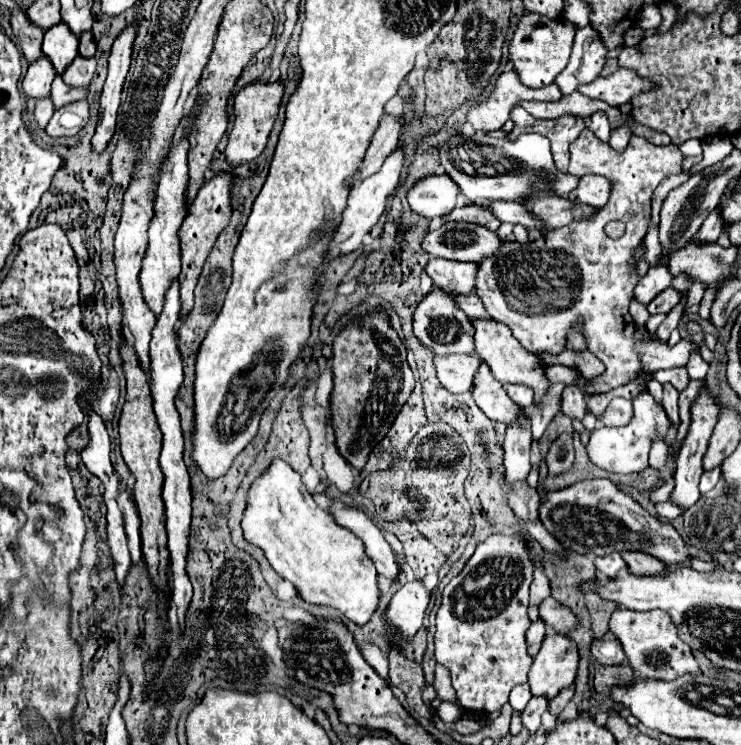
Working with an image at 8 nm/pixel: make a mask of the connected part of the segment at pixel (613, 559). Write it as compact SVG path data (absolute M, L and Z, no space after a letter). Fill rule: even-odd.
M616 552L610 554L610 556L604 556L604 558L596 558L594 564L596 564L596 570L598 570L604 578L616 578L616 574L626 568L622 556L616 554Z

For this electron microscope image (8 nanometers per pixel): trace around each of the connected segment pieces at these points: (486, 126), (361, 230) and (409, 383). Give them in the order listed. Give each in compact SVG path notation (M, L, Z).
M508 70L508 72L500 74L492 96L486 102L482 102L480 106L470 108L468 122L474 126L474 130L484 130L484 132L502 130L504 122L510 118L510 112L518 102L522 102L522 100L556 102L560 98L562 98L562 92L556 82L552 82L544 88L532 90L532 88L520 84L516 70Z
M396 148L384 162L384 166L372 174L370 178L362 180L360 184L354 184L350 196L348 196L348 208L344 210L342 214L342 222L340 226L336 228L334 232L334 240L330 242L330 250L328 250L328 258L332 258L332 254L338 250L338 254L348 254L356 248L360 248L362 244L362 238L372 230L372 226L378 222L378 218L384 214L386 210L386 204L388 204L388 198L394 196L396 188L400 186L400 176L402 176L402 168L404 168L404 160L406 160L406 154L404 154L404 148Z
M382 314L346 326L334 338L332 350L332 428L336 446L348 464L362 470L370 450L386 436L392 420L414 390L414 376L406 362L404 342Z

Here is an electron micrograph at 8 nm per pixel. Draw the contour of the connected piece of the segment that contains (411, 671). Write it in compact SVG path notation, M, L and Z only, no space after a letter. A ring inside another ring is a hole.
M394 646L390 656L390 684L400 688L406 698L408 698L408 706L418 712L424 718L430 718L428 708L422 704L422 690L424 690L424 674L422 674L422 666L416 662L410 662L404 658L404 654Z

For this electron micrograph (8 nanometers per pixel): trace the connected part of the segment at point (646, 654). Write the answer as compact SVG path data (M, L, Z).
M618 608L610 618L610 632L620 640L634 672L644 680L676 680L684 674L700 674L698 660L690 646L678 638L678 628L664 610L632 612L628 608Z

